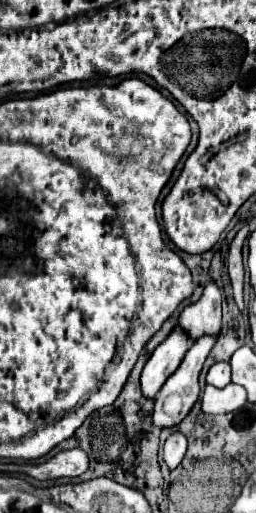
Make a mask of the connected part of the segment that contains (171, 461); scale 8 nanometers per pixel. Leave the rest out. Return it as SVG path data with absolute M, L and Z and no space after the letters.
M172 433L164 445L164 463L168 469L176 469L186 455L186 437L182 433Z

